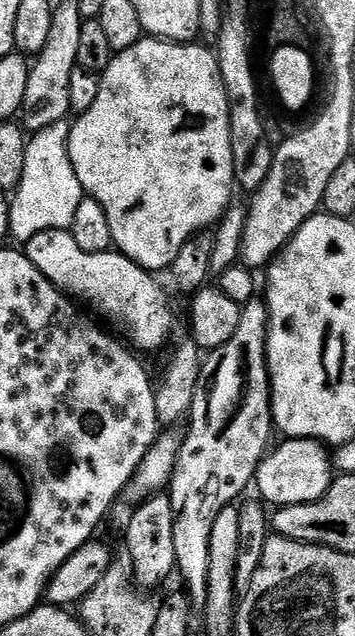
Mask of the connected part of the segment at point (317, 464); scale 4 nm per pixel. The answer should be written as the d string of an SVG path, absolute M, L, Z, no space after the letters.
M286 439L273 452L267 452L256 467L254 487L272 507L304 504L318 500L328 491L332 473L328 471L325 446L314 439Z

